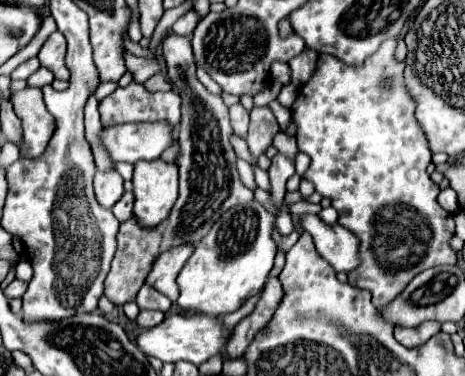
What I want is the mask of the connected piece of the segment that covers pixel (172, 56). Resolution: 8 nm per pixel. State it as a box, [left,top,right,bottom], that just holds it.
[104,34,252,304]

